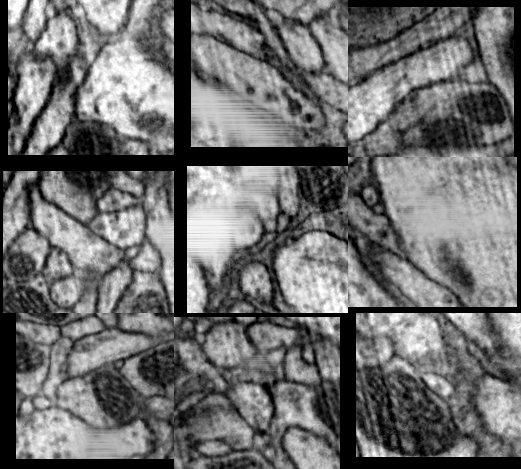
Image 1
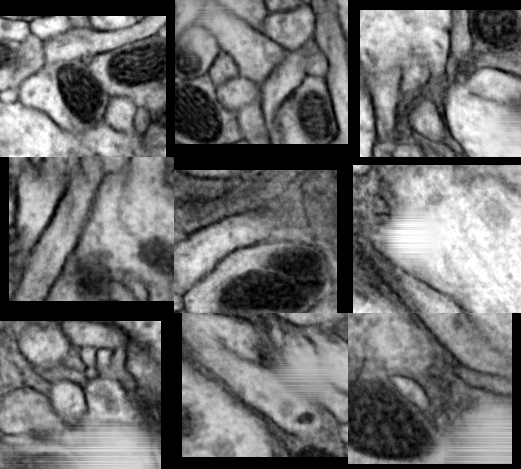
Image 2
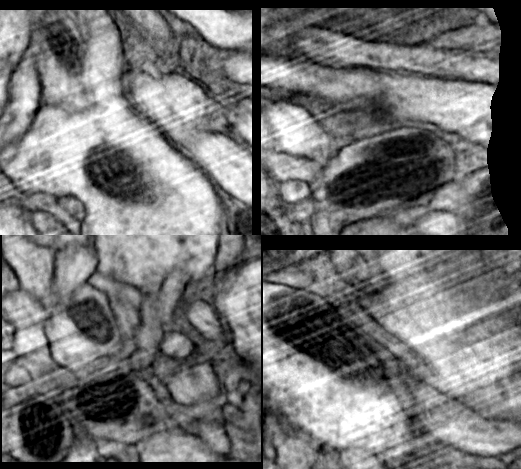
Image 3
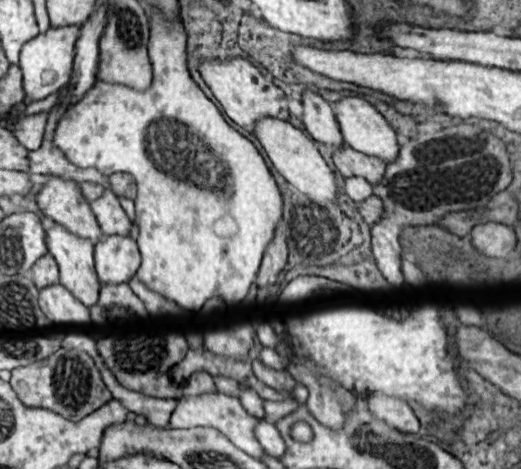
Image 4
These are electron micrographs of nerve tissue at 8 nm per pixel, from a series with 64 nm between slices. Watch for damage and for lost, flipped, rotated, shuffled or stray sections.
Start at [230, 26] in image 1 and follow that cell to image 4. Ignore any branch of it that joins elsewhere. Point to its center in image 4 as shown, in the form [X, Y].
[239, 87]

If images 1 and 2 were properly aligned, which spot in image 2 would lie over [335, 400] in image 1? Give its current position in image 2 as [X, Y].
[145, 398]

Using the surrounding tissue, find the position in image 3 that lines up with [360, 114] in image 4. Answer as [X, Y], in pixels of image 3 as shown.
[299, 122]

